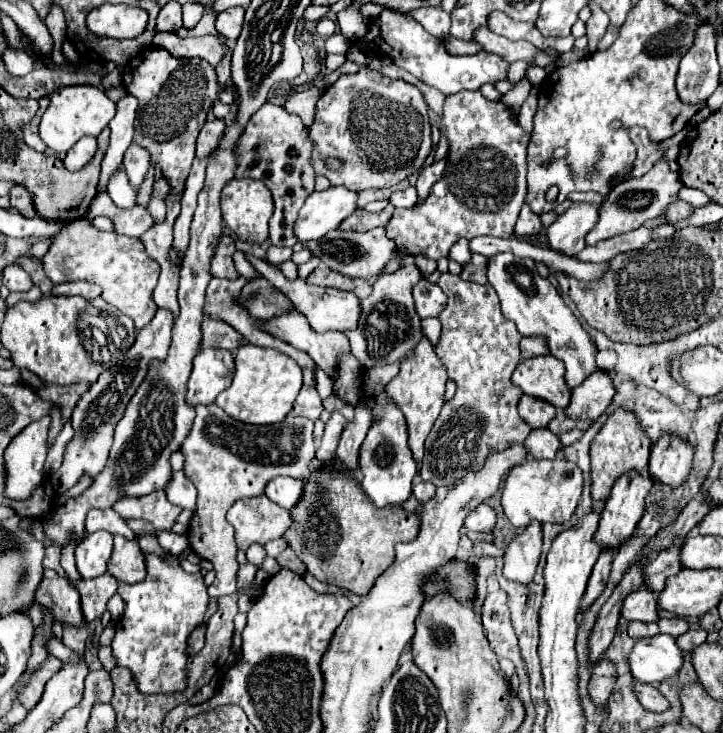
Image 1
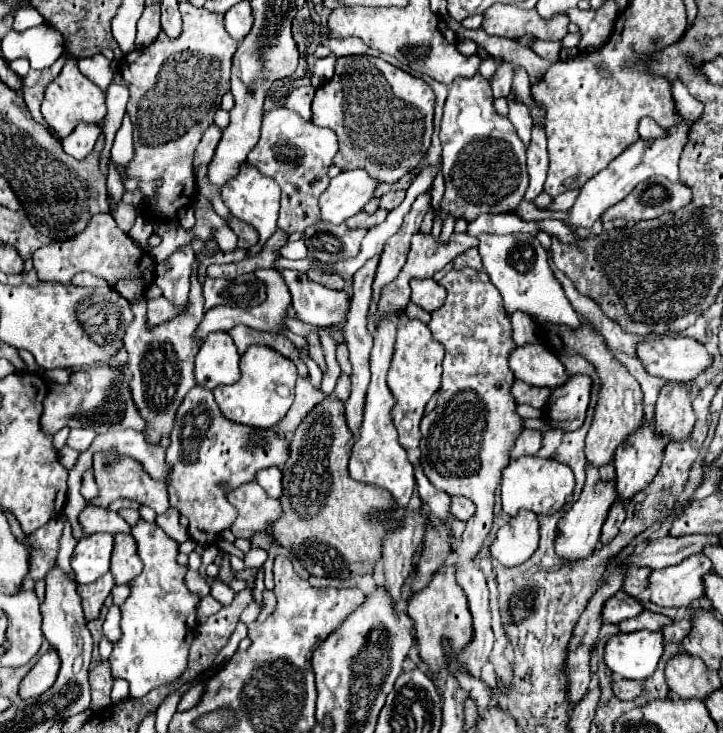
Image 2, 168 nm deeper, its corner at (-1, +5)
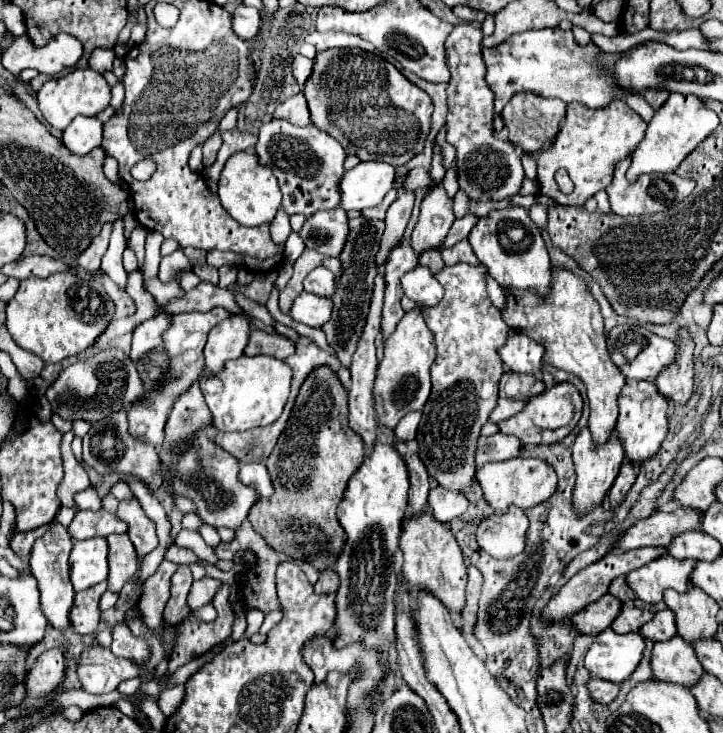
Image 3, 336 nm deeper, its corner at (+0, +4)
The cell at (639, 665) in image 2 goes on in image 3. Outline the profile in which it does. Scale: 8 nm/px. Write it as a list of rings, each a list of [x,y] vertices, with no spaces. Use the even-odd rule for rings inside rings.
[[[607,628],[595,636],[595,642],[591,644],[589,652],[585,654],[585,668],[597,678],[621,684],[637,670],[637,666],[643,658],[643,652],[645,652],[645,638],[639,632],[637,634],[617,634],[611,628]]]

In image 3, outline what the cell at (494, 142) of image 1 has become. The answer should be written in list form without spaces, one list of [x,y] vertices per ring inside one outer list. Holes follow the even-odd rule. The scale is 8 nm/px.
[[[459,24],[445,42],[447,66],[451,80],[447,86],[447,142],[457,150],[457,182],[459,188],[475,202],[505,200],[521,190],[525,172],[519,152],[509,140],[495,138],[493,130],[493,92],[485,84],[485,64],[481,56],[481,28],[473,24]]]

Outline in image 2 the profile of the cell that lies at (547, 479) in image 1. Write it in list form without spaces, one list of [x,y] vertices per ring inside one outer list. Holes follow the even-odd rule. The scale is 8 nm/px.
[[[536,455],[522,457],[522,459],[510,461],[502,469],[502,483],[500,483],[502,509],[510,517],[514,517],[518,513],[518,509],[522,509],[522,507],[528,511],[534,511],[536,515],[554,513],[570,499],[572,489],[574,489],[574,473],[570,471],[570,467],[566,467],[564,463],[558,463],[554,459],[542,459]]]

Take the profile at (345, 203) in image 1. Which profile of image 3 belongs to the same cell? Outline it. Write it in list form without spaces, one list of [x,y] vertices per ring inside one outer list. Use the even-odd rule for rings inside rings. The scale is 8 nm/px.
[[[359,162],[355,168],[347,170],[341,178],[341,202],[339,208],[365,210],[377,206],[385,194],[393,188],[395,168],[383,162]]]

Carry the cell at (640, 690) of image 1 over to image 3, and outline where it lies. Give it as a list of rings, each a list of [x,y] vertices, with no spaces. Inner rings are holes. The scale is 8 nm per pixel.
[[[591,678],[589,684],[587,684],[587,688],[589,688],[591,696],[593,696],[597,702],[601,702],[601,704],[613,702],[613,700],[617,698],[617,694],[619,694],[619,686],[617,686],[617,684],[605,682],[605,680],[601,680],[601,678]]]

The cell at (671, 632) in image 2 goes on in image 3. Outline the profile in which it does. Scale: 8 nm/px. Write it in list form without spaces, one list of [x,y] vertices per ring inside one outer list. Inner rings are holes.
[[[661,610],[655,614],[655,618],[647,624],[641,626],[639,630],[645,638],[653,640],[653,642],[661,642],[661,640],[671,640],[677,634],[675,628],[675,616],[671,610]]]

